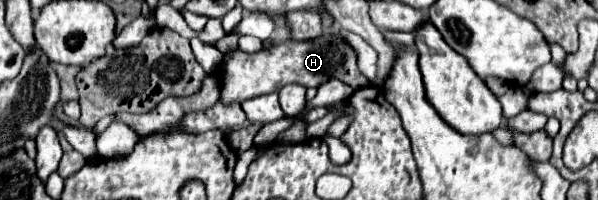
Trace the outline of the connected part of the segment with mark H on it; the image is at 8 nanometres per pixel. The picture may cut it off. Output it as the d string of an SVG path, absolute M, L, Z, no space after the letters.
M322 33L314 41L294 41L288 39L272 49L258 53L230 51L222 61L224 89L220 101L224 103L242 103L246 99L266 95L270 91L280 91L286 83L300 83L304 87L320 87L330 79L338 79L352 89L362 89L368 85L368 79L360 73L356 65L356 51L344 41L340 33Z

